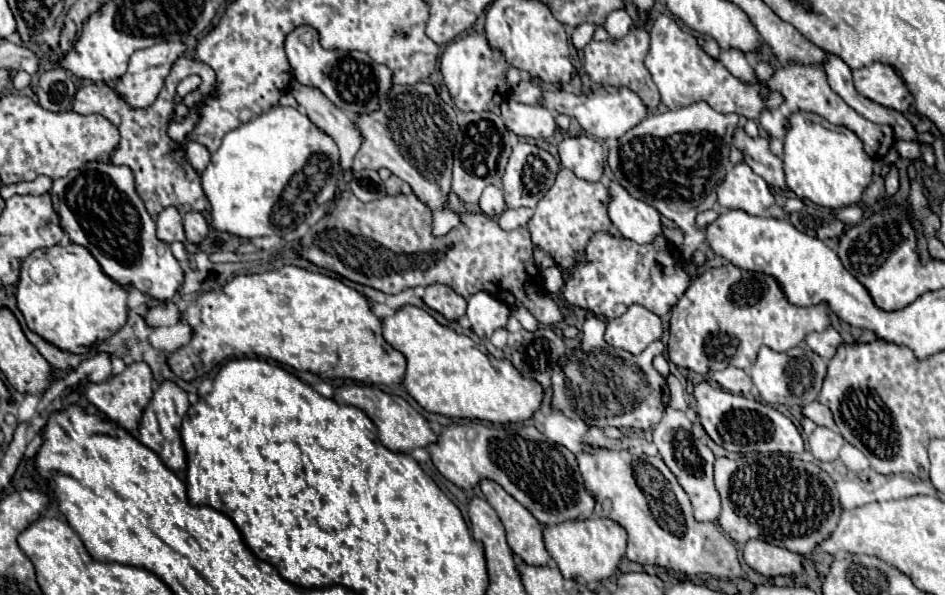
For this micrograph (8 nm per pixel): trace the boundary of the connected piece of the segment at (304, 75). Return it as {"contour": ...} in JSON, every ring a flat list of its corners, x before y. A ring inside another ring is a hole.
{"contour":[[299,26,295,28,287,40,285,40,285,52,289,58,289,64,293,68,293,78,309,88,317,88,323,92,339,110,347,112,349,116,361,116,361,114,373,114,379,110,379,98,391,92,393,86,393,72,373,62,365,52,343,52,343,50,323,50,317,38,317,32,311,26],[309,32,311,48,305,46,301,36]]}

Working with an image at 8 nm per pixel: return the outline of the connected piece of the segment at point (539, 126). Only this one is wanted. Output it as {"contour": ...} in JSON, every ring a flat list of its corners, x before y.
{"contour":[[505,100,501,106,501,116,515,136,521,138,549,138,553,136,557,124,549,110,539,106,527,106,513,100]]}

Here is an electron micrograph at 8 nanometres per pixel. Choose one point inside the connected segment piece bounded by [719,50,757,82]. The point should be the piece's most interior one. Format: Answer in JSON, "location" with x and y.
{"location":[733,60]}

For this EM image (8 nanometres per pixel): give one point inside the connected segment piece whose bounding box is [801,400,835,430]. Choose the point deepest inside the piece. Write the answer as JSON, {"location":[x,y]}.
{"location":[821,415]}

